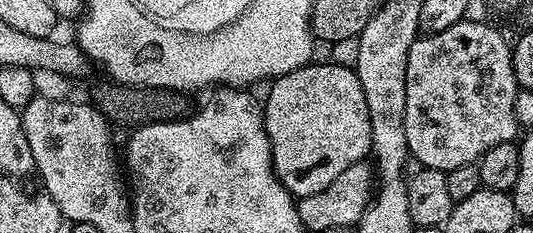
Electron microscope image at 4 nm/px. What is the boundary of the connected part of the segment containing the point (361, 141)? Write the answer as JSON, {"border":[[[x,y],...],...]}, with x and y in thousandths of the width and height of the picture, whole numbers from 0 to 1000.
{"border":[[[623,258],[593,266],[518,339],[505,425],[493,438],[512,717],[552,854],[606,824],[636,738],[679,691],[700,618],[689,412],[681,412],[668,296],[632,283]]]}

